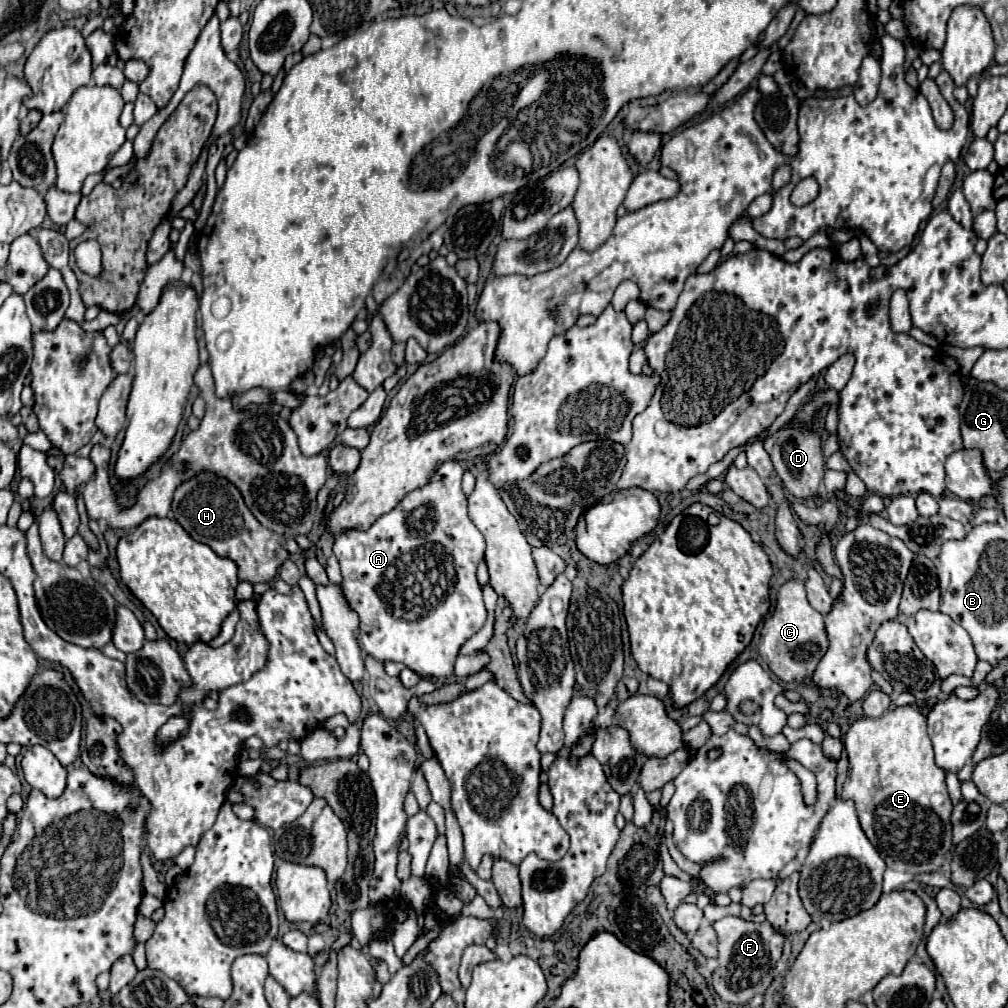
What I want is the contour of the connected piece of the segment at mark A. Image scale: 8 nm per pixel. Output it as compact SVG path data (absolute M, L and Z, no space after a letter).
M445 462L423 488L409 492L391 512L379 516L367 530L345 530L333 552L341 564L341 592L357 612L357 642L375 660L401 662L421 678L449 678L461 646L483 628L487 610L477 582L477 566L485 556L485 538L467 516L467 496L461 490L463 466Z

